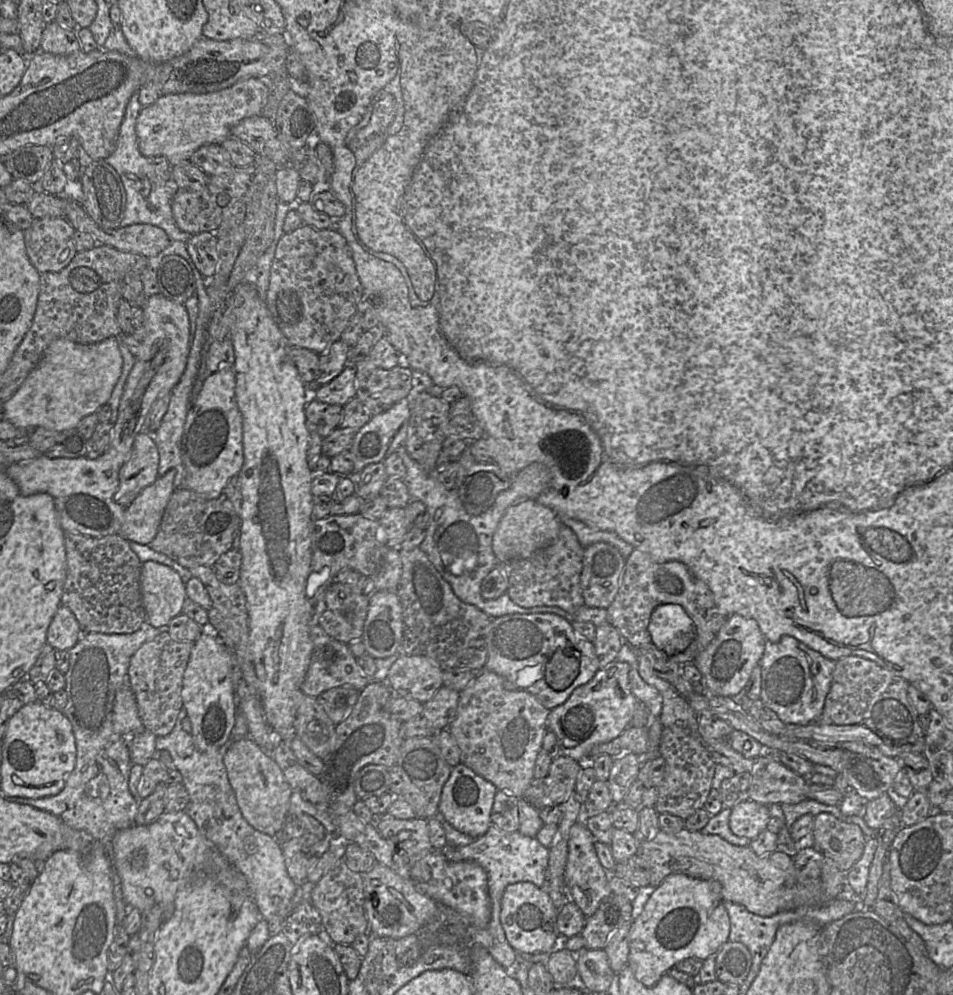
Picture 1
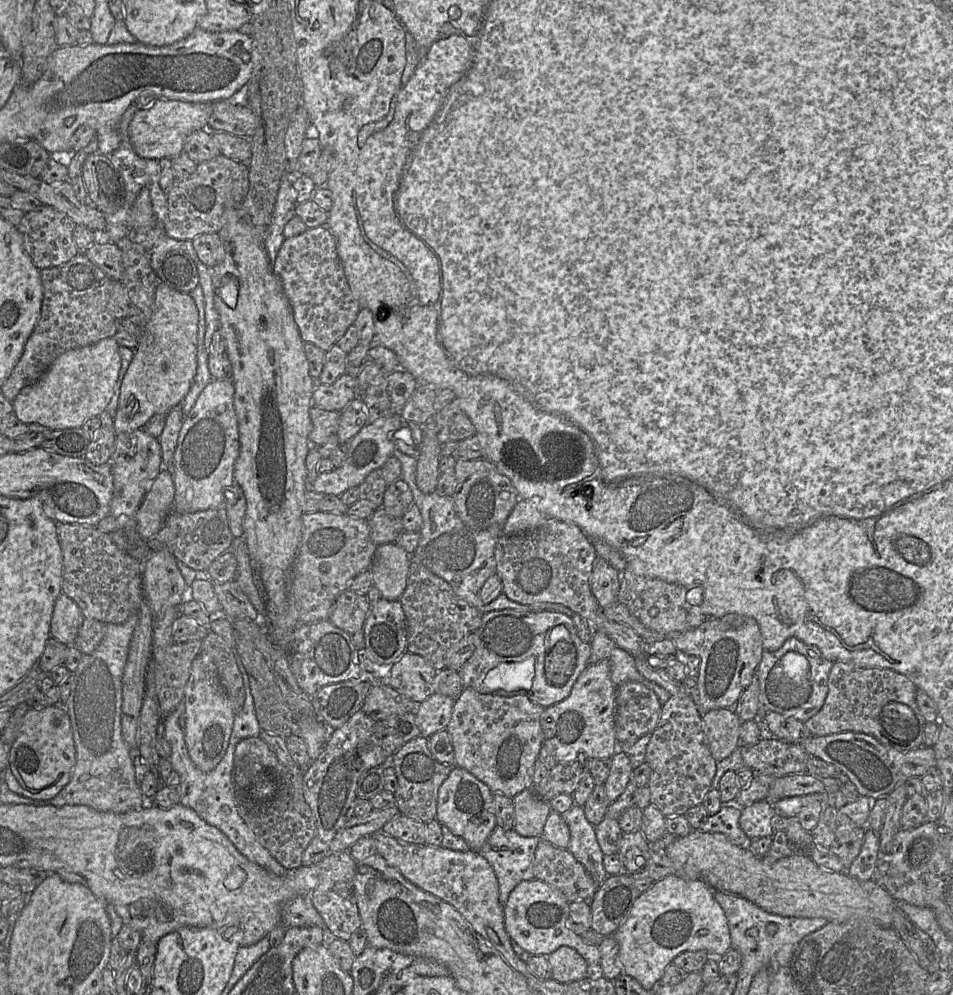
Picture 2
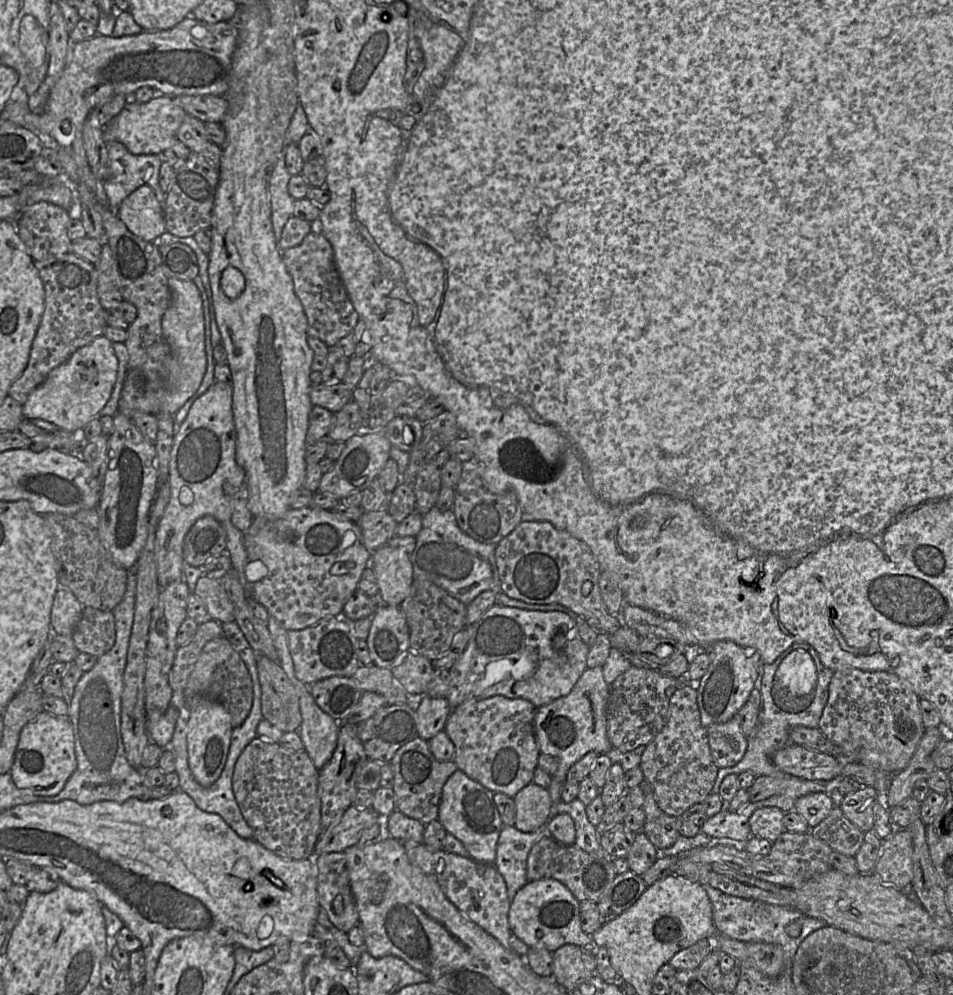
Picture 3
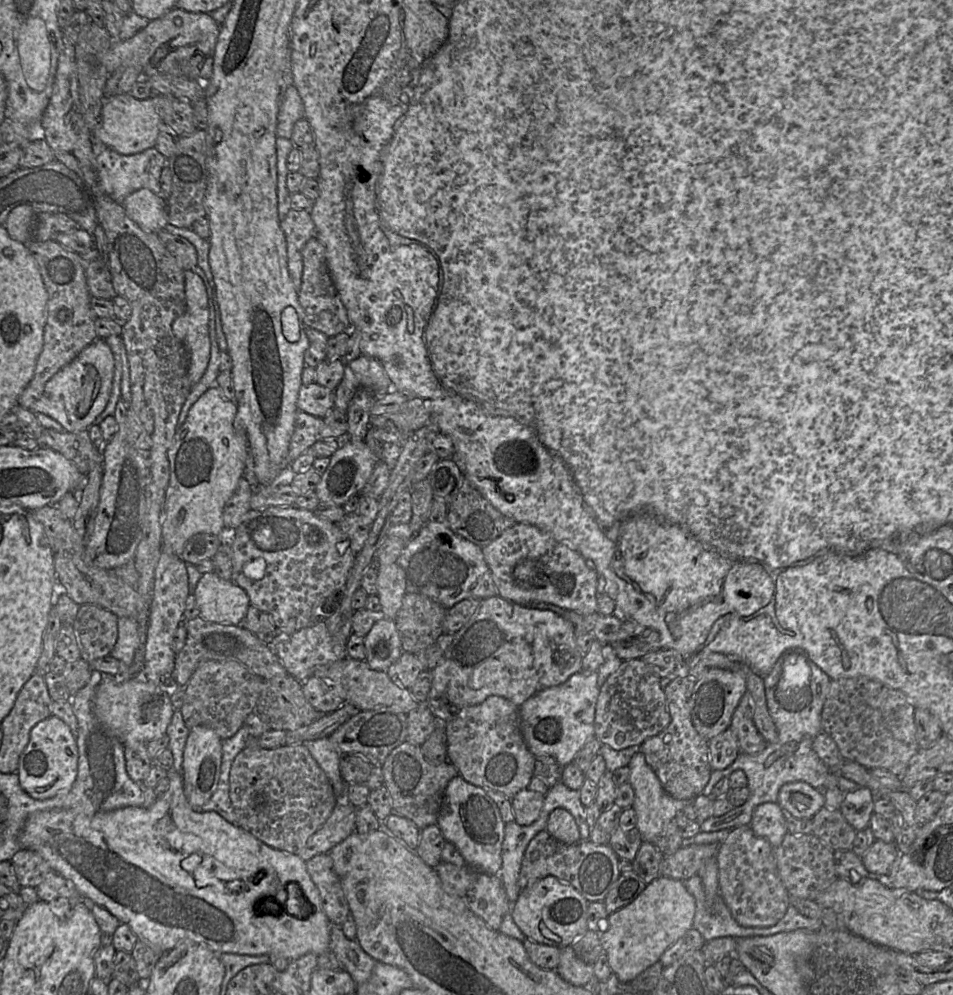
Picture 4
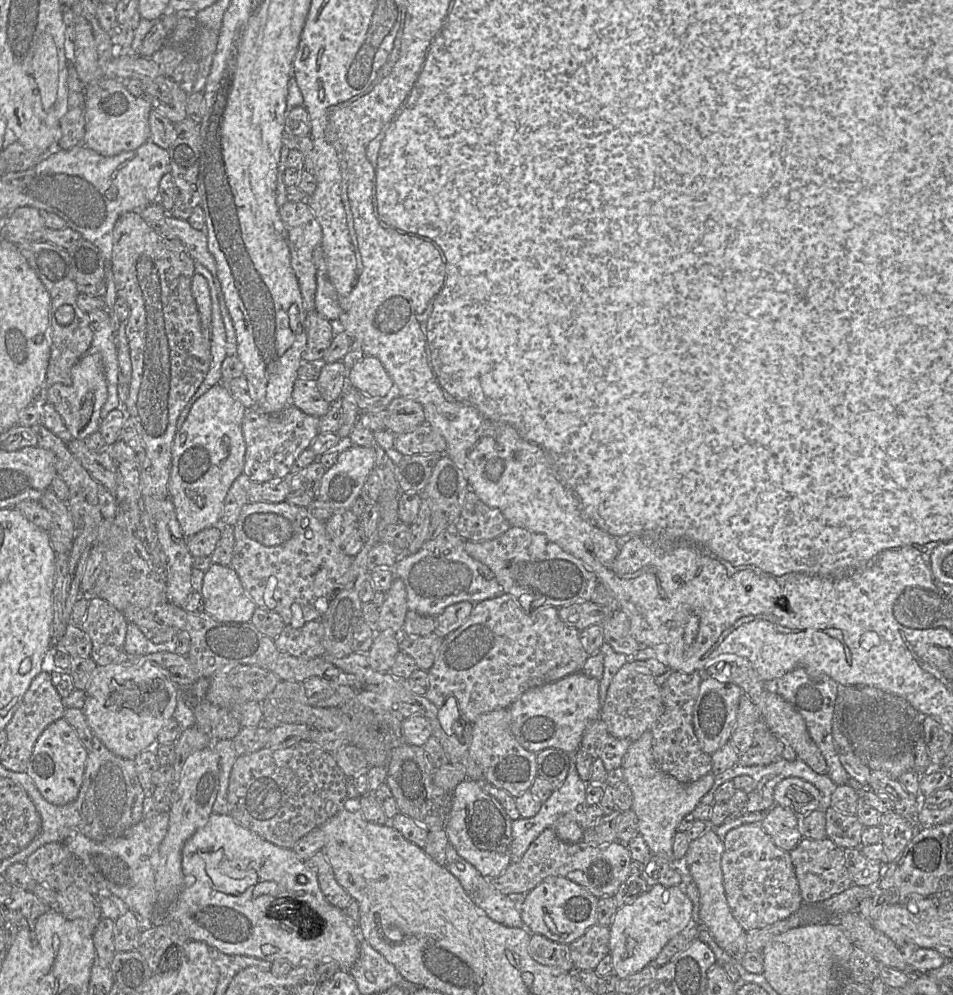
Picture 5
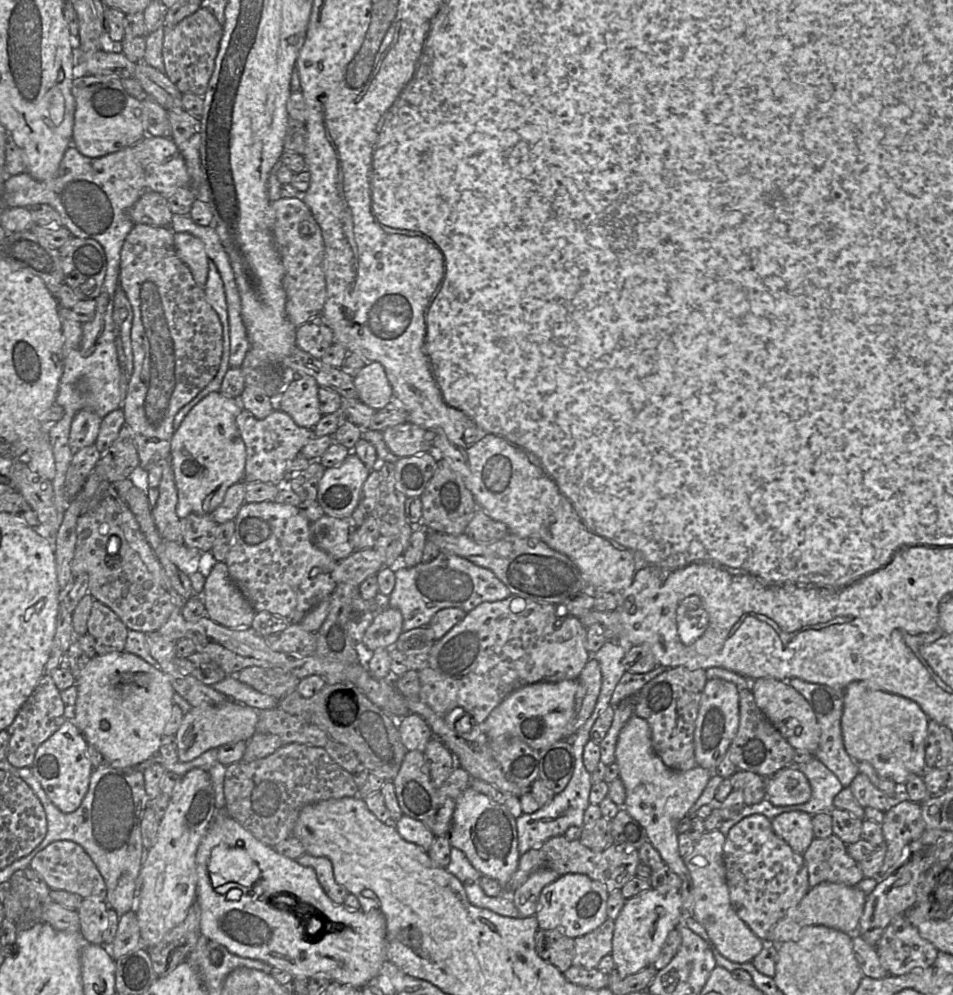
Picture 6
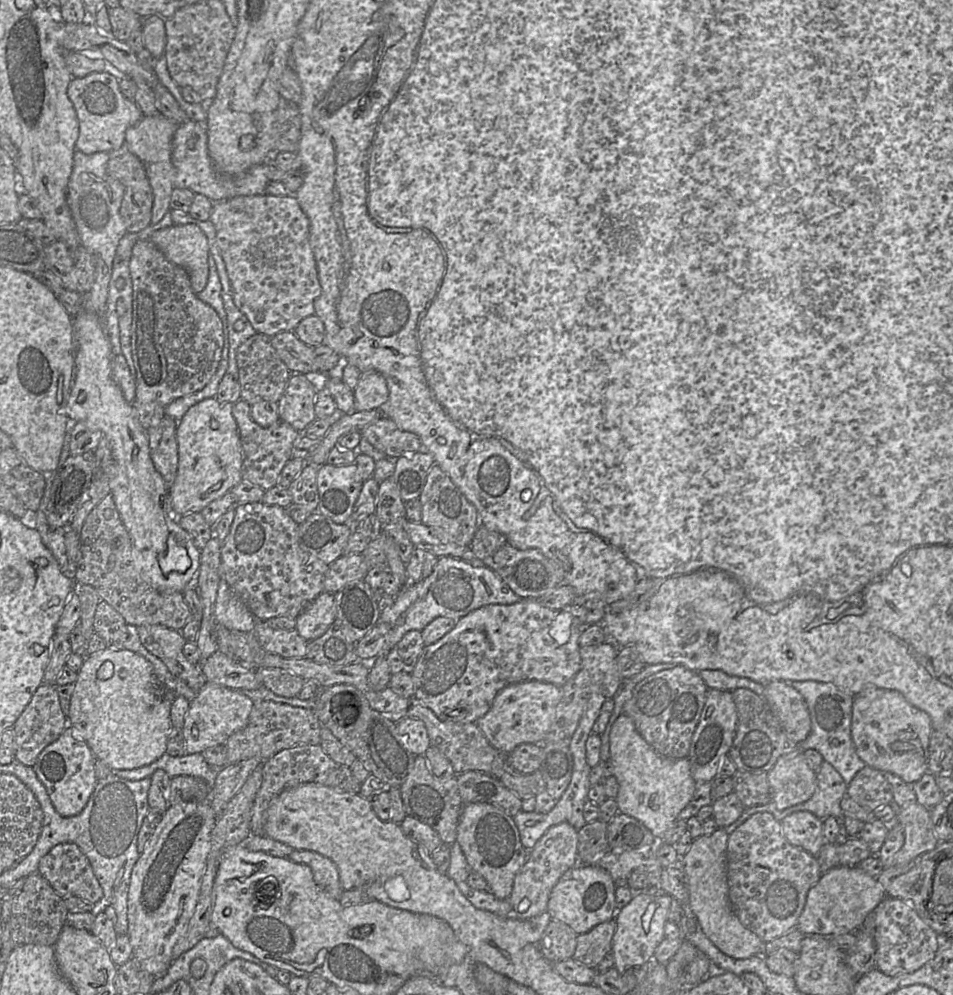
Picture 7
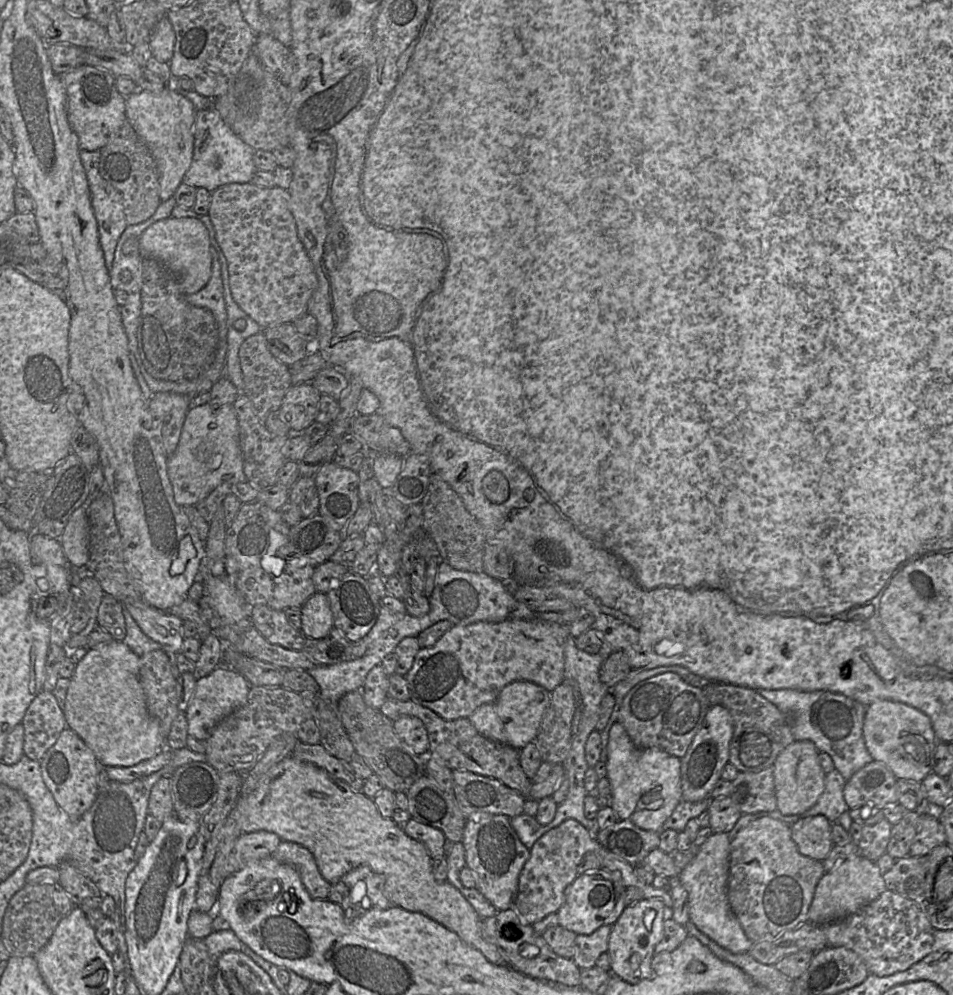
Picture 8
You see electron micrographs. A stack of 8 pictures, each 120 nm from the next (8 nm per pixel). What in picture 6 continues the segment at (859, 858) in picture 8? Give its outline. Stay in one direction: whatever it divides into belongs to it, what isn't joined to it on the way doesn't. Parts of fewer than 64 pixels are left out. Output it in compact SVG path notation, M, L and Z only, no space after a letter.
M822 882L811 888L799 904L790 908L769 931L765 944L779 945L789 940L796 940L803 927L822 925L837 929L847 934L858 930L867 895L856 886L840 883Z

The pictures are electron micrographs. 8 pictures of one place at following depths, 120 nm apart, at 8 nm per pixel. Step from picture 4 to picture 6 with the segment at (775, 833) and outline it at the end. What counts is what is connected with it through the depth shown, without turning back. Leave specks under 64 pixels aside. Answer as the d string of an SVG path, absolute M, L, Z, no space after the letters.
M791 811L777 815L771 820L774 832L794 852L803 854L813 841L812 815L802 811Z

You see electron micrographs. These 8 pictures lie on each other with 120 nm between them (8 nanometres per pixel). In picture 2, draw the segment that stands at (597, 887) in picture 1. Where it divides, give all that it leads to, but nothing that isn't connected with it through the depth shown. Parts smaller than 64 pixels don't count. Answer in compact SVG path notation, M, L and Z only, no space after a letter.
M573 804L561 816L570 830L567 849L597 883L603 883L608 874L604 870L604 853L597 841L595 826L587 820L583 807L577 804Z

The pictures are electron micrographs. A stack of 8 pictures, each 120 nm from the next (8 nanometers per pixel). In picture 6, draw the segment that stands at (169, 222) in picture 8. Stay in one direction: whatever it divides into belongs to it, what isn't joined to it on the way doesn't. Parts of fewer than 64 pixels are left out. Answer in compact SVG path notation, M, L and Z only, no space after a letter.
M180 232L174 233L174 243L179 258L190 269L195 282L204 287L208 276L208 256L203 242L190 233Z

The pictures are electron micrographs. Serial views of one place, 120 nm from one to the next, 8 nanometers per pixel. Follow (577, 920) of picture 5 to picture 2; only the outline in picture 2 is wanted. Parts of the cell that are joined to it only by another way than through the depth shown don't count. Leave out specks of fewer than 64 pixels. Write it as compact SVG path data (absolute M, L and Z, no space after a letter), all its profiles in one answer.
M536 878L521 881L509 894L504 909L505 929L512 941L531 955L548 956L561 946L574 948L587 962L592 979L603 977L597 945L585 943L581 936L566 927L569 902L555 888Z

